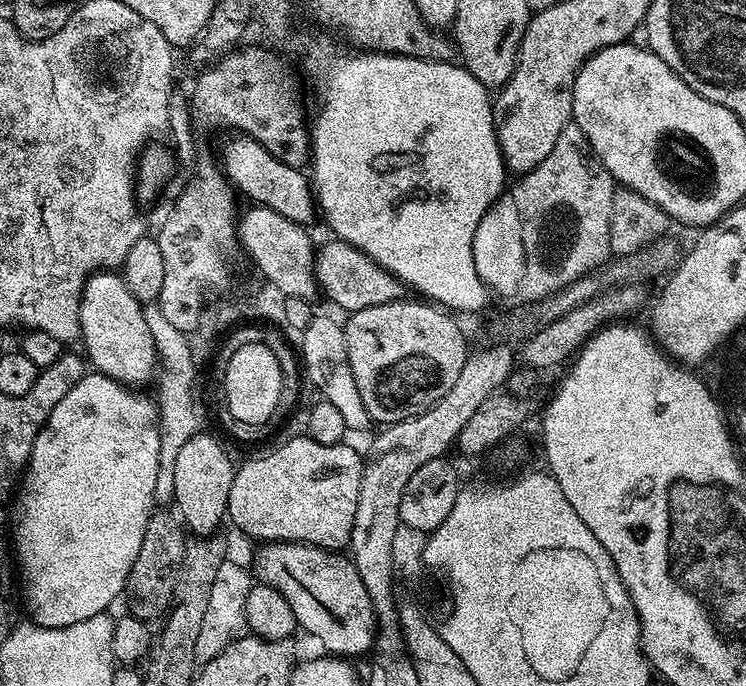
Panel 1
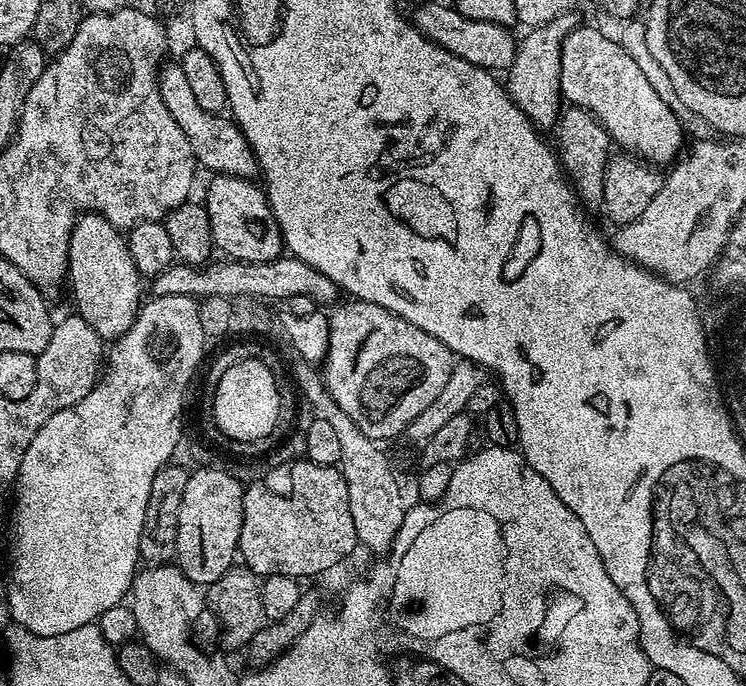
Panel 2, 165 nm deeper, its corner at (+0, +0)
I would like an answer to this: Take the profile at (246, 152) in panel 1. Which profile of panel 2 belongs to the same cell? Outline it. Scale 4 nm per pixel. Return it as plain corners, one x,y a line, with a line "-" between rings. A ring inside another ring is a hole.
180,62
167,64
165,63
158,72
162,102
166,102
166,110
170,110
174,122
182,126
182,134
186,134
190,142
190,150
196,157
197,165
201,169
209,168
209,173
212,174
253,179
258,172
256,155
252,153
250,142
242,134
235,120
224,114
207,112
198,106
197,99
187,85
182,64

